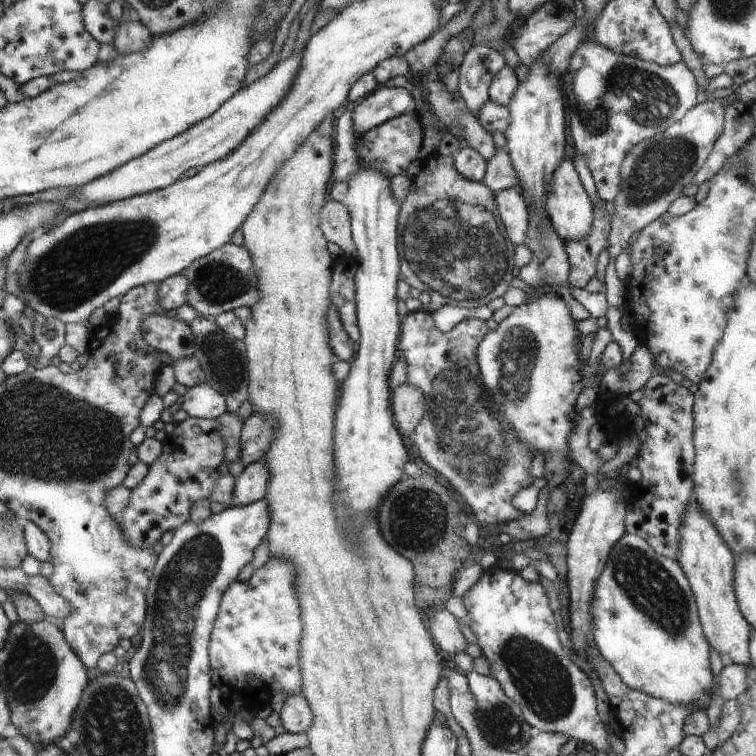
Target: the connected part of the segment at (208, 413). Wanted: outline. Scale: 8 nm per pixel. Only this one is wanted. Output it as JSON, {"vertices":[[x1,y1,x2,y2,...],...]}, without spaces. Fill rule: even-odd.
{"vertices":[[207,382,190,387,183,395,184,401,181,408,190,417,199,419,219,419,227,412,225,398,216,392]]}

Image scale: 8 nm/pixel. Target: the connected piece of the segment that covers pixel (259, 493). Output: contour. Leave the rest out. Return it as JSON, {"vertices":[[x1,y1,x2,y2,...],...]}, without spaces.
{"vertices":[[265,459,251,462,235,479,233,504,242,505,264,499,269,490,270,473]]}

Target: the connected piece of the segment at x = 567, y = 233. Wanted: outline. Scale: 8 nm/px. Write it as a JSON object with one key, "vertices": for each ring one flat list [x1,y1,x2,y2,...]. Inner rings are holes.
{"vertices":[[566,160,557,168,554,178,549,184,549,195,545,200,545,210,548,214,550,226,555,233,564,241,580,242,584,240,592,230,592,202,586,194,586,190,582,188,582,182,574,170,574,164,570,160]]}

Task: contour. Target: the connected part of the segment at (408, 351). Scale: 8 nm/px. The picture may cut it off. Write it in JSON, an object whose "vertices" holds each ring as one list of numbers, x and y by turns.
{"vertices":[[418,310,408,313,402,327,399,360,408,364,407,381,422,389,428,397,428,415,422,419,421,426,416,428,412,436,420,456,436,473,450,482,460,496,472,508,476,518,483,523,496,524,521,519,523,516,512,506,512,498,518,490,530,486,530,462,532,449,521,443,517,433,513,431,509,420,506,420,505,410,498,404,493,392,486,388,481,365,478,358,479,346,488,335,486,321,468,319,459,322,448,332,438,330,432,313,428,310]]}

